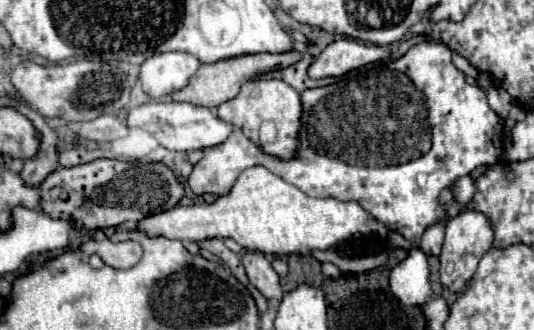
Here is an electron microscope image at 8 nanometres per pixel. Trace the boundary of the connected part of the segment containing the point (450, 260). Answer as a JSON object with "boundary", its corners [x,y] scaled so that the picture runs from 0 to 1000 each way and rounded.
{"boundary":[[[863,639],[856,658],[837,670],[833,730],[830,730],[830,755],[826,755],[826,773],[822,773],[822,791],[826,791],[822,839],[826,839],[830,870],[837,870],[845,888],[867,882],[875,852],[893,821],[897,785],[919,755],[919,736],[923,736],[923,694],[919,694],[919,682],[916,682],[916,670],[904,645]]]}

